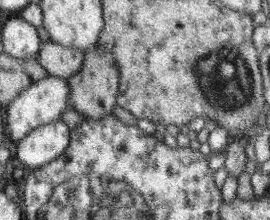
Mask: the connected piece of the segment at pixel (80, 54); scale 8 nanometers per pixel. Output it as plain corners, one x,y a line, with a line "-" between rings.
52,40
38,52
38,63
51,75
69,79
84,66
85,51
67,48

